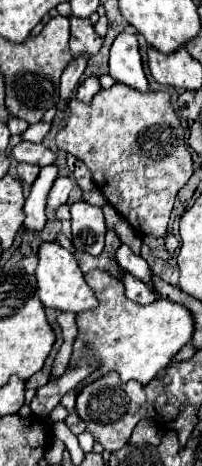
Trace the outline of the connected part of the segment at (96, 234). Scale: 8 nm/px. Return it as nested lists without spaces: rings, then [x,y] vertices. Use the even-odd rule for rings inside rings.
[[[75,202],[71,206],[71,226],[73,226],[73,246],[79,252],[97,256],[105,246],[105,216],[101,206],[89,202]]]

